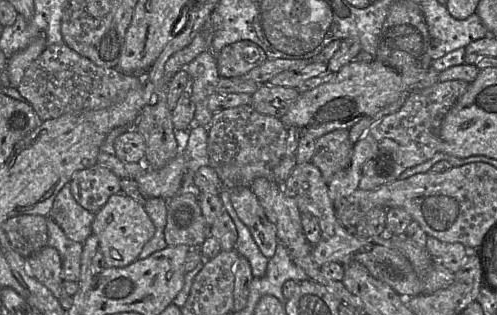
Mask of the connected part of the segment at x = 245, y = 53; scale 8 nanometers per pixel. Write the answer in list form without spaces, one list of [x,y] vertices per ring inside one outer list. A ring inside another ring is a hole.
[[[249,40],[226,45],[217,55],[218,72],[221,77],[241,77],[260,66],[267,56],[263,49]]]

